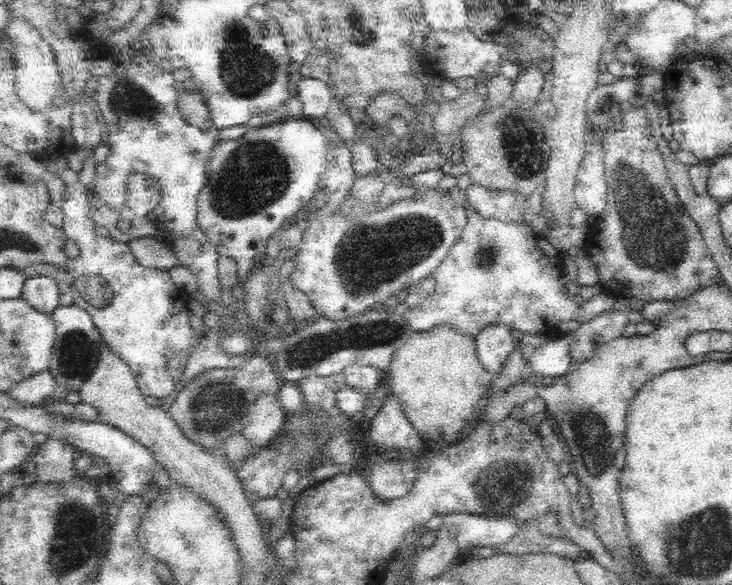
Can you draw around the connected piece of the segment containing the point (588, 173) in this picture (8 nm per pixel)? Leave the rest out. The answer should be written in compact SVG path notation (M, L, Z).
M600 144L586 146L586 156L578 168L578 178L573 188L578 208L588 214L600 214L607 203L604 151Z

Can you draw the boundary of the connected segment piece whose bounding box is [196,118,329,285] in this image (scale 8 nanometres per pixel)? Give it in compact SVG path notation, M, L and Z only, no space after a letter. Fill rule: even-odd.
M284 118L284 120L276 122L276 124L268 124L268 126L264 126L264 128L261 127L249 132L244 132L244 136L238 140L218 141L220 144L215 144L212 147L212 153L206 166L206 184L197 196L196 222L202 232L204 232L210 245L214 247L214 250L216 250L219 255L229 256L236 261L238 265L239 285L245 282L258 264L263 261L267 251L268 240L279 230L282 222L284 222L288 216L292 216L292 214L300 214L302 208L309 204L310 198L313 197L314 191L317 189L320 176L324 174L324 170L326 170L326 166L328 166L328 139L329 136L322 135L312 122L306 122L306 120L302 120L302 118L298 120Z

